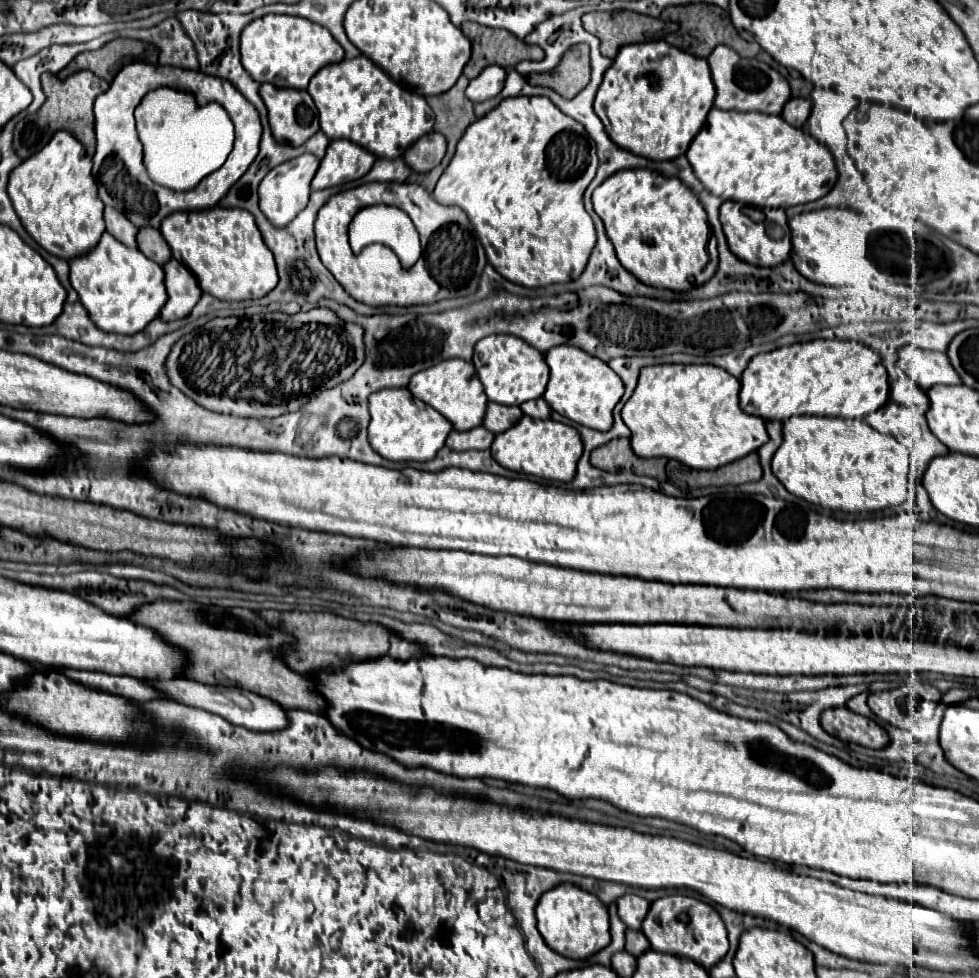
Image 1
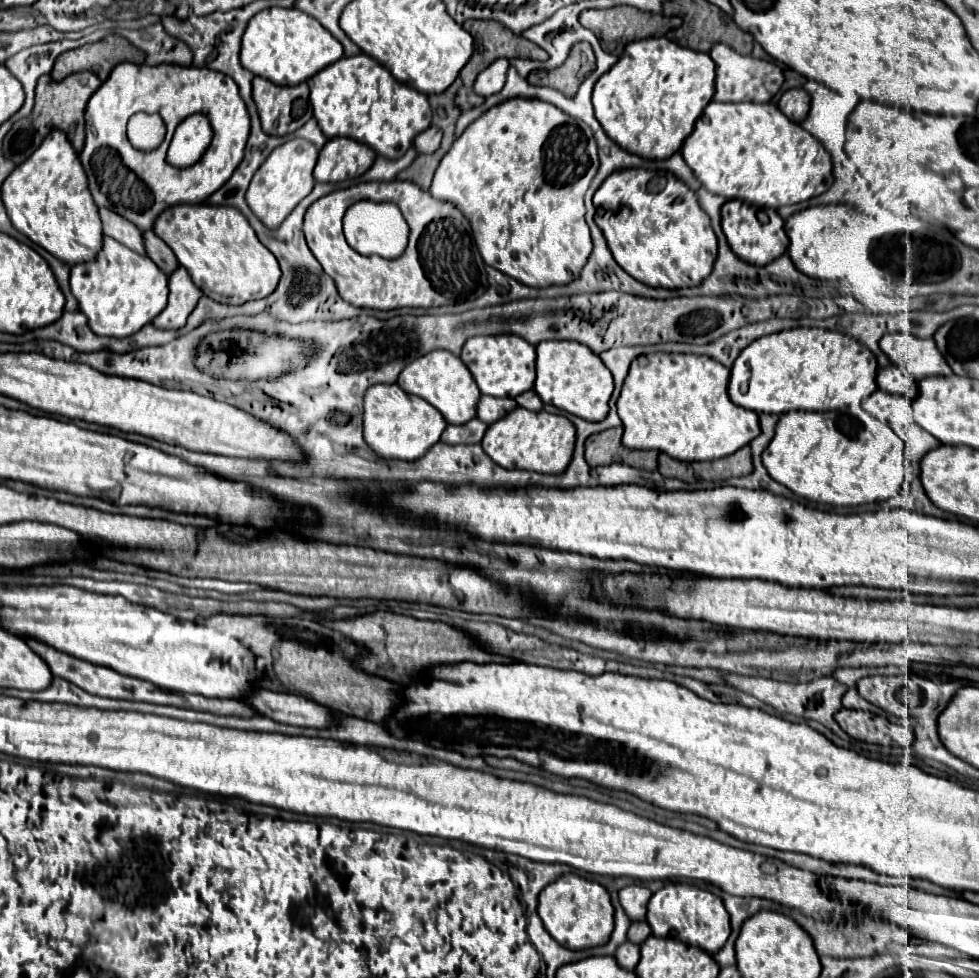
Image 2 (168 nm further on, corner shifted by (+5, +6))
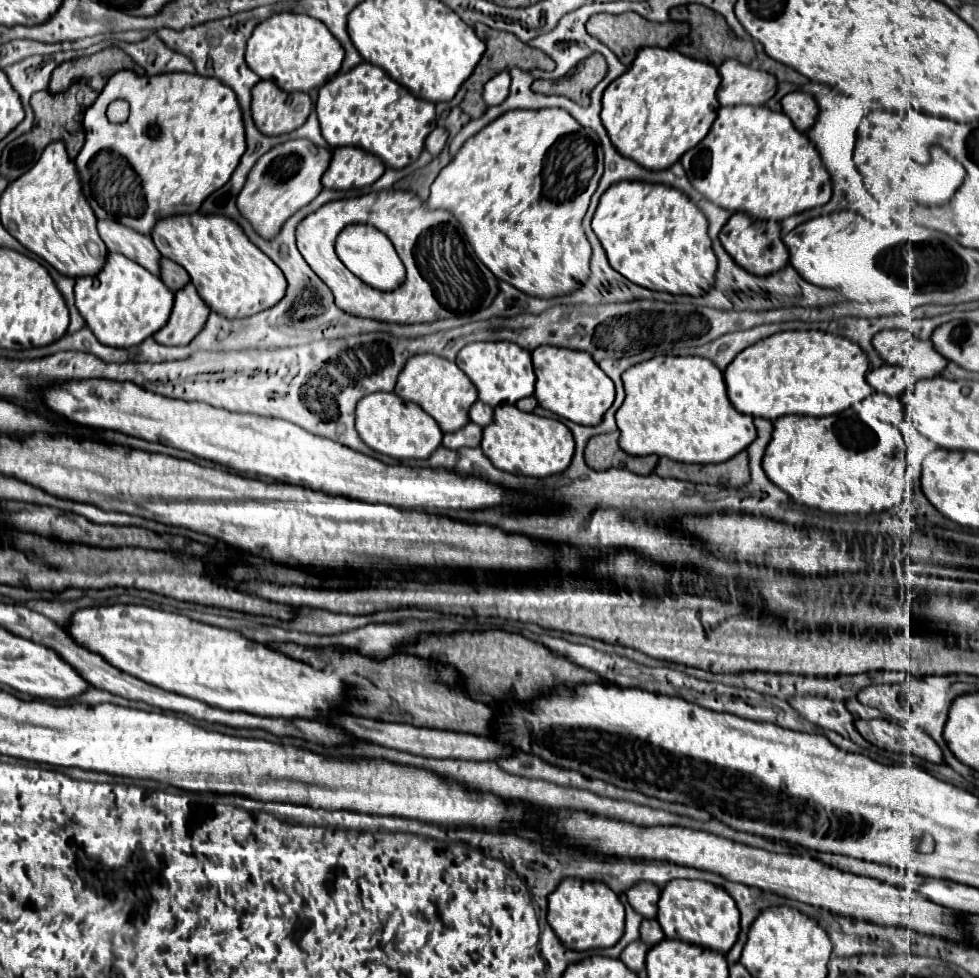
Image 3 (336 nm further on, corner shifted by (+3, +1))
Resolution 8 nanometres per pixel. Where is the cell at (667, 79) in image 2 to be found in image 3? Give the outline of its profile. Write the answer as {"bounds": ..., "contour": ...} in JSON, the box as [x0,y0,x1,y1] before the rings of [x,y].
{"bounds":[600,48,720,170],"contour":[[[642,48],[630,68],[604,90],[600,114],[602,124],[620,154],[632,158],[640,166],[646,166],[648,170],[664,170],[678,162],[686,150],[694,148],[708,134],[720,108],[716,100],[718,86],[720,74],[710,62],[688,58],[672,48]]]}

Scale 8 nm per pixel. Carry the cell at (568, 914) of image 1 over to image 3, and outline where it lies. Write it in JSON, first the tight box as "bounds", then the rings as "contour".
{"bounds":[548,878,624,950],"contour":[[[564,878],[548,896],[548,924],[568,950],[610,948],[624,934],[624,906],[604,882]]]}

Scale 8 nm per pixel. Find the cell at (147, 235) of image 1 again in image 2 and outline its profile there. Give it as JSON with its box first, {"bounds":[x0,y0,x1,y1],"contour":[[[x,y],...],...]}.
{"bounds":[144,231,178,275],"contour":[[[152,231],[144,233],[144,245],[146,245],[146,253],[148,257],[158,265],[158,269],[166,275],[174,273],[178,269],[178,259],[174,257],[174,253],[170,251],[170,247],[164,245],[162,239],[158,239]]]}

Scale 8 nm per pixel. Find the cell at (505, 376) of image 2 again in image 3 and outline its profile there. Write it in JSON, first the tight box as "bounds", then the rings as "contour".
{"bounds":[456,342,534,404],"contour":[[[474,342],[464,346],[456,356],[458,368],[478,388],[478,398],[484,404],[516,404],[520,398],[534,394],[534,366],[528,350],[512,342]]]}

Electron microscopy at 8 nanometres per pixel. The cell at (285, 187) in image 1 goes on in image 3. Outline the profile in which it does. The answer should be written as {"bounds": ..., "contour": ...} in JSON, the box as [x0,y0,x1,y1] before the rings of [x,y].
{"bounds":[238,140,332,240],"contour":[[[288,140],[274,146],[250,170],[248,180],[238,194],[238,210],[246,216],[252,228],[266,240],[274,238],[282,224],[300,208],[310,204],[322,190],[320,178],[332,158],[330,148],[320,148],[310,140]]]}

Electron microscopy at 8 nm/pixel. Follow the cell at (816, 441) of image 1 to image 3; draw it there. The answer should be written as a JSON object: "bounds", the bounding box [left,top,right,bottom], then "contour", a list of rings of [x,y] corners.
{"bounds":[762,408,906,514],"contour":[[[848,408],[834,416],[788,415],[774,422],[772,442],[766,448],[762,460],[766,476],[782,488],[794,502],[836,514],[868,514],[882,512],[900,504],[904,492],[904,468],[906,468],[906,444],[900,430],[874,418],[874,426],[868,426],[858,414]]]}

